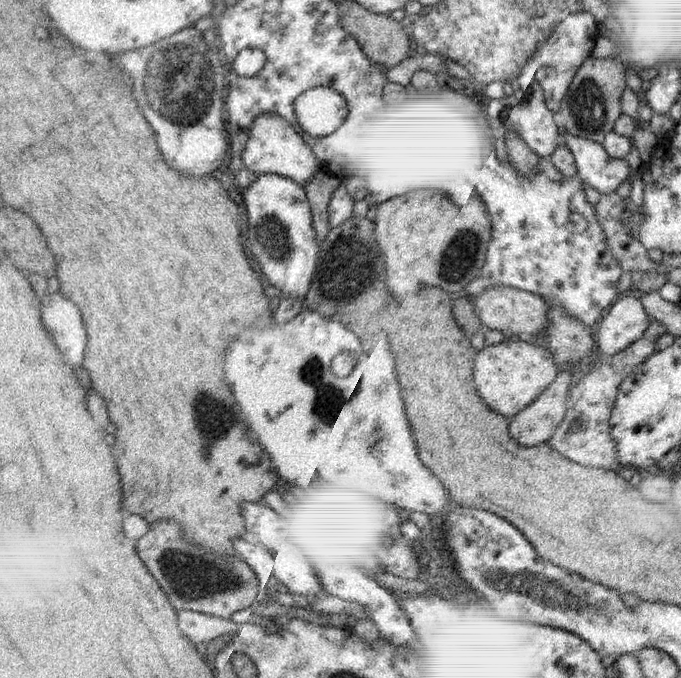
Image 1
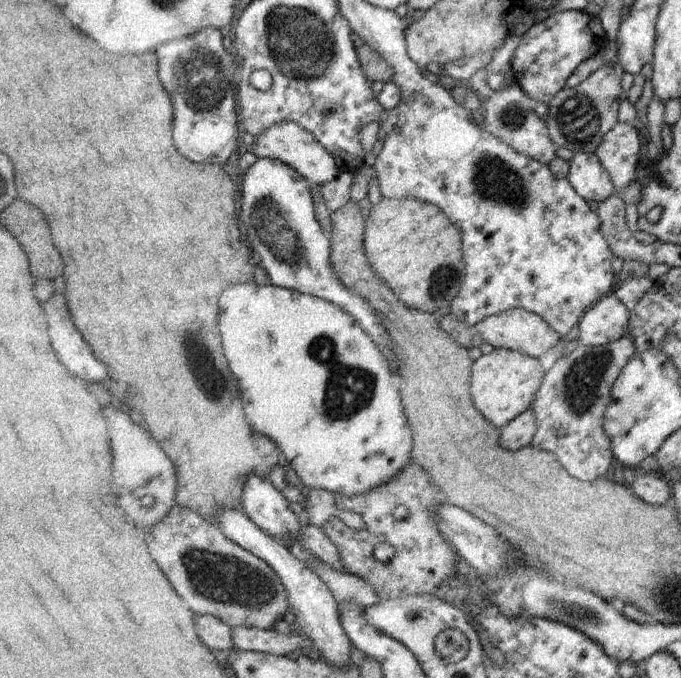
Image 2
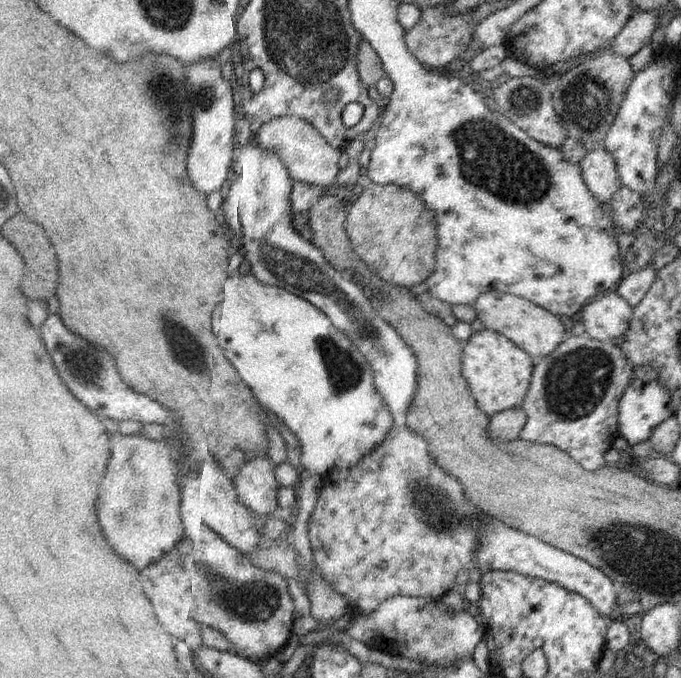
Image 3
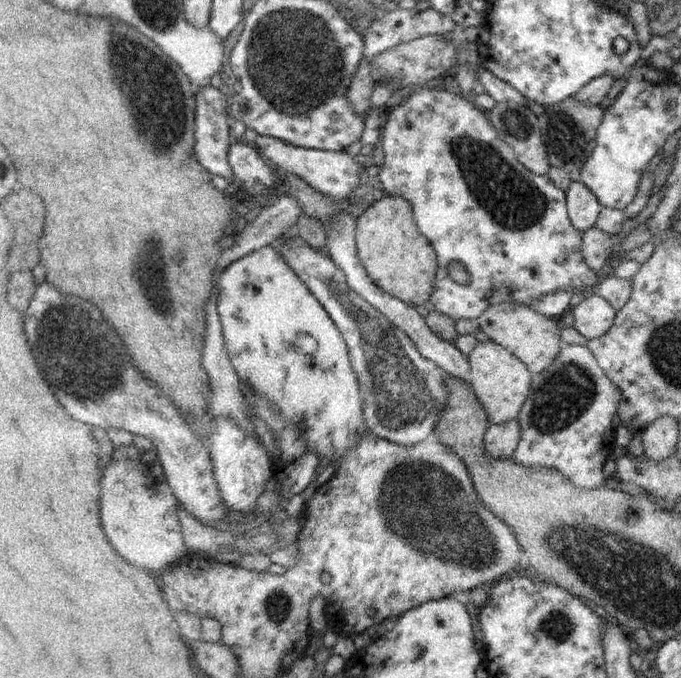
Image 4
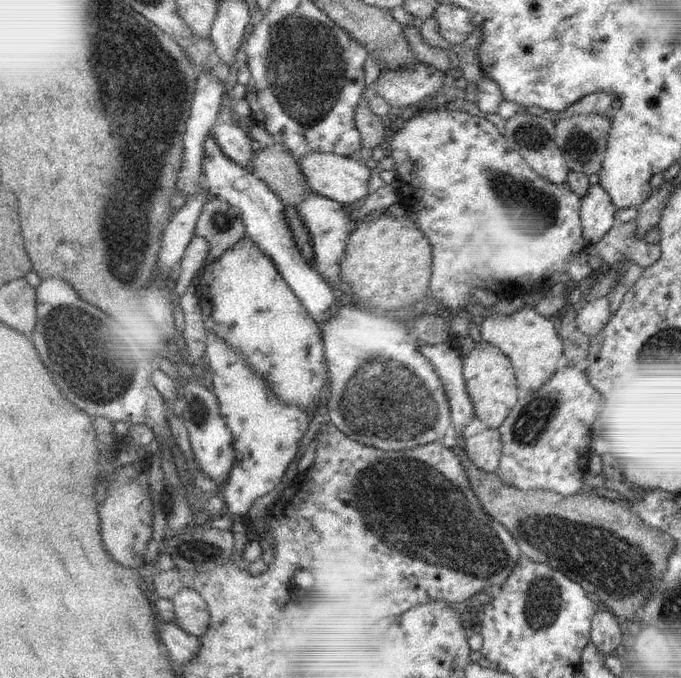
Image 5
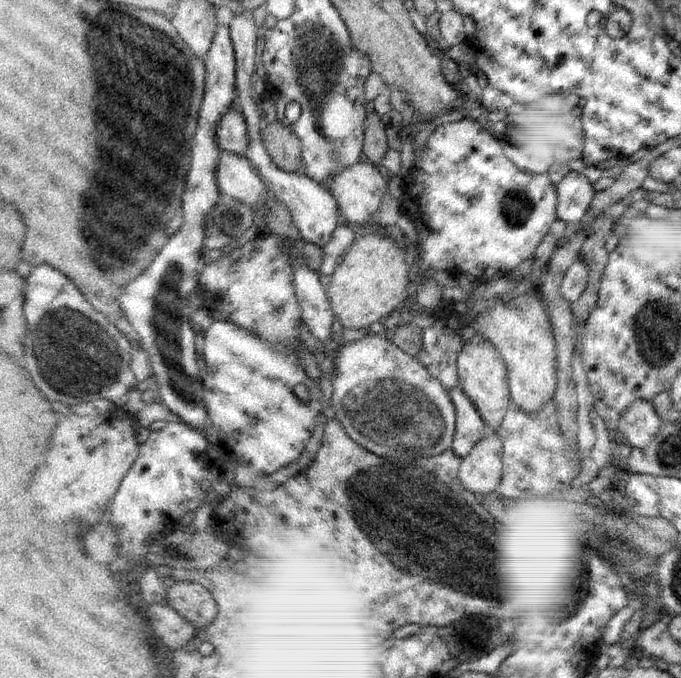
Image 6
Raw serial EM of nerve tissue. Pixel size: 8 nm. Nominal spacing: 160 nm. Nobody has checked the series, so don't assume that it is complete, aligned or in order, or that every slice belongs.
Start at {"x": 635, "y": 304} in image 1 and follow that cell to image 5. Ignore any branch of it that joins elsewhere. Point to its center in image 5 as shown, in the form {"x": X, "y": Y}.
{"x": 596, "y": 316}

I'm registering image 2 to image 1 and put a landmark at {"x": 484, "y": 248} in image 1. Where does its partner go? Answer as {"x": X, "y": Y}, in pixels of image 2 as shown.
{"x": 473, "y": 265}

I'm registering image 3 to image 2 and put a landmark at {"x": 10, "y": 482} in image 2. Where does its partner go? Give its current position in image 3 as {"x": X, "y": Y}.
{"x": 8, "y": 492}

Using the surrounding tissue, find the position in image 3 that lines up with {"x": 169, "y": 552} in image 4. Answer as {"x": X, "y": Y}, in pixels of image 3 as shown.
{"x": 156, "y": 563}

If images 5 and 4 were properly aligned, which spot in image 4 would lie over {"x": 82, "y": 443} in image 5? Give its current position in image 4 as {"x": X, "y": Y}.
{"x": 63, "y": 451}

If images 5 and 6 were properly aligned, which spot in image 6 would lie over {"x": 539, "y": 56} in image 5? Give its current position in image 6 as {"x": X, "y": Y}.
{"x": 525, "y": 51}

